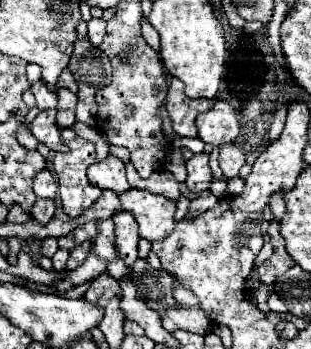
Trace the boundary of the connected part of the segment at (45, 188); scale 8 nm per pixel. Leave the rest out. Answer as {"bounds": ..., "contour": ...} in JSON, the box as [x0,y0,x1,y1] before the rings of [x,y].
{"bounds":[33,169,57,199],"contour":[[[43,169],[39,175],[35,175],[33,191],[37,197],[45,197],[45,199],[53,199],[57,195],[57,183],[49,169]]]}

